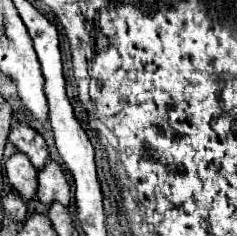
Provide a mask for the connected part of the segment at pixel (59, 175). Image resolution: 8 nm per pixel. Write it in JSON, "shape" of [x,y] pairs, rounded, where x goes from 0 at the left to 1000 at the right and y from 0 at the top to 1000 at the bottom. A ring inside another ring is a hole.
{"shape":[[[207,669],[207,686],[190,686],[190,703],[165,720],[165,814],[156,839],[181,864],[224,864],[224,856],[257,856],[257,864],[291,864],[291,771],[274,754],[266,712]]]}

